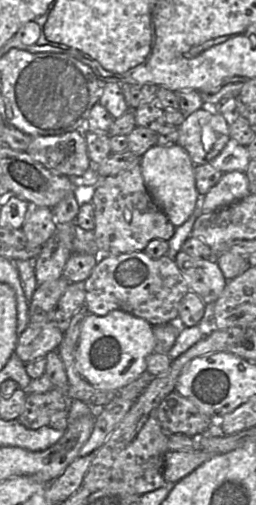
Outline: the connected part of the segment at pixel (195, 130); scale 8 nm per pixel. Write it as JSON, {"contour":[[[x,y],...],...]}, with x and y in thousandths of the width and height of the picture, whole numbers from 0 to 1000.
{"contour":[[[836,208],[793,212],[695,250],[691,285],[738,305],[758,327],[816,323],[898,275],[898,230],[840,220]]]}

